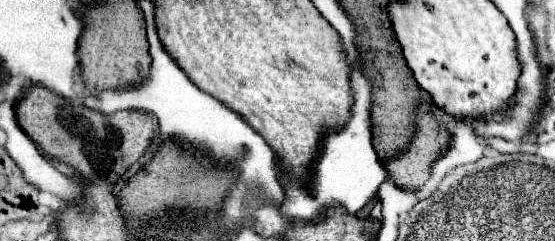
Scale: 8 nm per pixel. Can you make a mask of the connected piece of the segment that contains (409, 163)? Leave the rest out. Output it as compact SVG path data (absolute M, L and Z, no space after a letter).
M424 102L422 108L418 110L418 130L416 130L416 136L412 138L408 150L394 158L394 160L388 160L384 164L384 168L388 170L390 178L394 180L396 186L404 188L404 190L418 190L420 186L424 186L428 180L430 180L430 174L432 174L432 164L446 154L448 150L448 130L446 130L446 124L442 120L444 112L440 112L440 108L436 108L432 102Z

